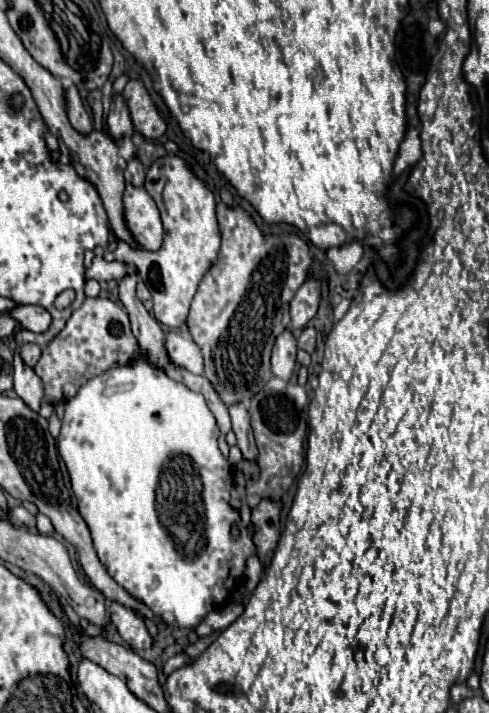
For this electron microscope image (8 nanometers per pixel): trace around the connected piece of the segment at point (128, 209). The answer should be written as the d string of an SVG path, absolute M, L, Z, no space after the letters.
M127 184L123 194L125 224L137 246L145 250L155 250L163 242L163 226L155 202L145 192L143 186Z

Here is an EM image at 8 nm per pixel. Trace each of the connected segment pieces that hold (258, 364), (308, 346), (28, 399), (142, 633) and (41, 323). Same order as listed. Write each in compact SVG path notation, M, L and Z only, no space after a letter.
M217 204L217 222L223 234L219 256L199 284L187 316L189 336L201 348L205 378L225 406L249 404L271 378L269 356L275 338L291 324L287 304L307 278L313 262L307 244L295 234L263 236L241 208Z
M303 328L301 334L297 336L297 348L305 350L305 352L313 352L315 350L315 330L313 328Z
M15 352L15 362L13 362L13 390L17 392L17 396L35 412L39 412L41 400L43 400L43 384L39 380L39 376L35 376L35 372L31 368L27 368L23 364L23 360L19 360L19 352Z
M111 604L111 624L117 628L119 636L133 648L133 650L147 650L153 644L153 638L149 636L143 620L133 614L131 610L123 608L121 604Z
M17 304L15 308L11 308L7 312L17 324L21 324L25 330L31 330L31 332L45 332L51 324L51 316L45 308L39 308L39 306L21 306Z

